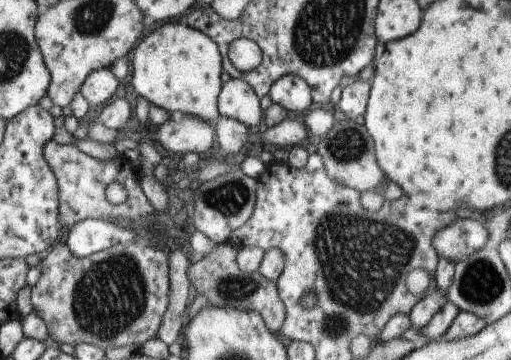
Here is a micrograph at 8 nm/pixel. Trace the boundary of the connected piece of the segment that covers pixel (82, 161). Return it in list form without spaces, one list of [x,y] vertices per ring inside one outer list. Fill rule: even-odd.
[[[56,141],[46,142],[43,149],[50,169],[55,173],[59,185],[59,220],[61,227],[71,229],[77,223],[87,219],[112,220],[118,224],[132,225],[138,219],[151,214],[152,205],[140,190],[140,180],[136,176],[138,167],[132,165],[130,159],[117,155],[108,161],[98,161],[75,146],[63,146]],[[112,183],[120,183],[127,191],[127,199],[121,204],[108,201],[106,189]]]

